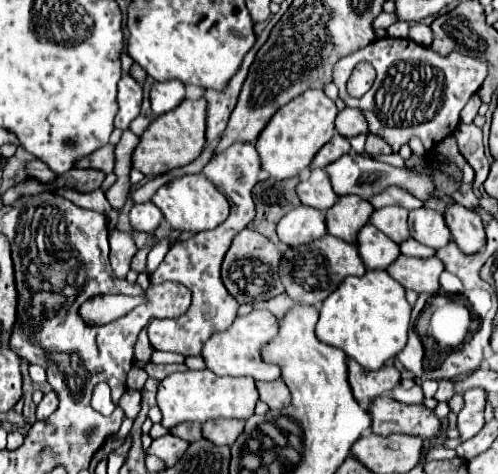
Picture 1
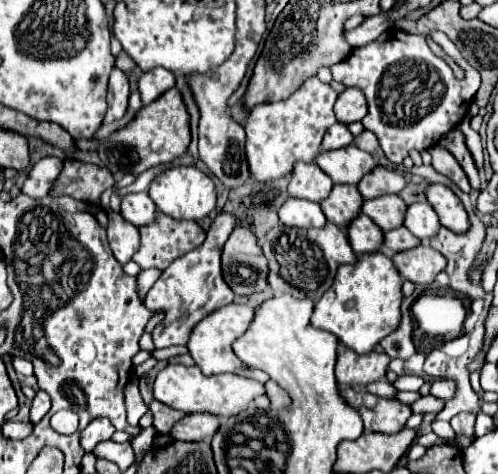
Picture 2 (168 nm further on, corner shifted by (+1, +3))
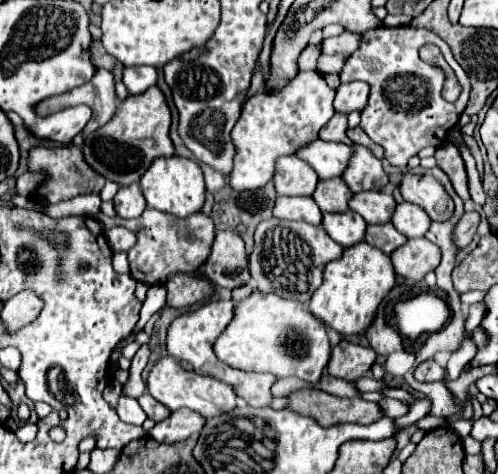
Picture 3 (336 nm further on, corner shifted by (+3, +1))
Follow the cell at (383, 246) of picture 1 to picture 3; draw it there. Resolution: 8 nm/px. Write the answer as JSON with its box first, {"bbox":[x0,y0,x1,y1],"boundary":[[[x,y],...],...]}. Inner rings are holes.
{"bbox":[323,212,365,248],"boundary":[[[339,212],[339,214],[323,214],[323,228],[325,232],[343,248],[349,248],[363,240],[365,220],[357,212]]]}

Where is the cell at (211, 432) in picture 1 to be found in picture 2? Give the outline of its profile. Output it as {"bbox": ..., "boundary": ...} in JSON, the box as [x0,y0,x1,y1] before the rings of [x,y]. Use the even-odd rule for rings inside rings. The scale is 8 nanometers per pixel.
{"bbox":[171,414,219,442],"boundary":[[[187,414],[175,424],[171,436],[177,440],[205,440],[211,442],[213,434],[219,430],[219,418],[213,414]]]}

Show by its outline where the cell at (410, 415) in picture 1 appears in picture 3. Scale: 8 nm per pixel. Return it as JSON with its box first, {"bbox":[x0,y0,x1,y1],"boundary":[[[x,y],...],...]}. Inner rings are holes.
{"bbox":[289,390,383,428],"boundary":[[[297,390],[289,394],[289,408],[303,416],[311,416],[323,428],[341,422],[371,424],[383,418],[383,412],[375,402],[365,402],[361,398],[337,398],[319,390]]]}

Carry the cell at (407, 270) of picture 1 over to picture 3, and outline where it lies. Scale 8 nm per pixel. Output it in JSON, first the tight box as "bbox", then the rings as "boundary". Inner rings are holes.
{"bbox":[391,238,441,282],"boundary":[[[409,238],[407,244],[391,252],[395,272],[413,282],[423,280],[423,276],[439,266],[441,252],[427,238]]]}

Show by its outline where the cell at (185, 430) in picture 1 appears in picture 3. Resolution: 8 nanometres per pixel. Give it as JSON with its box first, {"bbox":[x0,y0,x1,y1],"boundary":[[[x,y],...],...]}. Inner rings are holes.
{"bbox":[139,394,171,422],"boundary":[[[143,394],[141,398],[139,398],[139,406],[145,410],[145,414],[151,418],[151,420],[155,420],[155,422],[161,422],[163,418],[167,418],[171,412],[169,412],[169,408],[167,406],[163,406],[161,402],[157,402],[151,394]]]}

